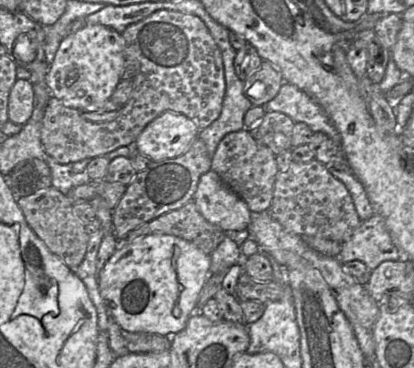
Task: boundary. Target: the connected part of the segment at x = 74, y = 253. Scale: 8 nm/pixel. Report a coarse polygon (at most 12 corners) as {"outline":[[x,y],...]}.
{"outline":[[53,186],[16,197],[32,231],[69,268],[88,234]]}

